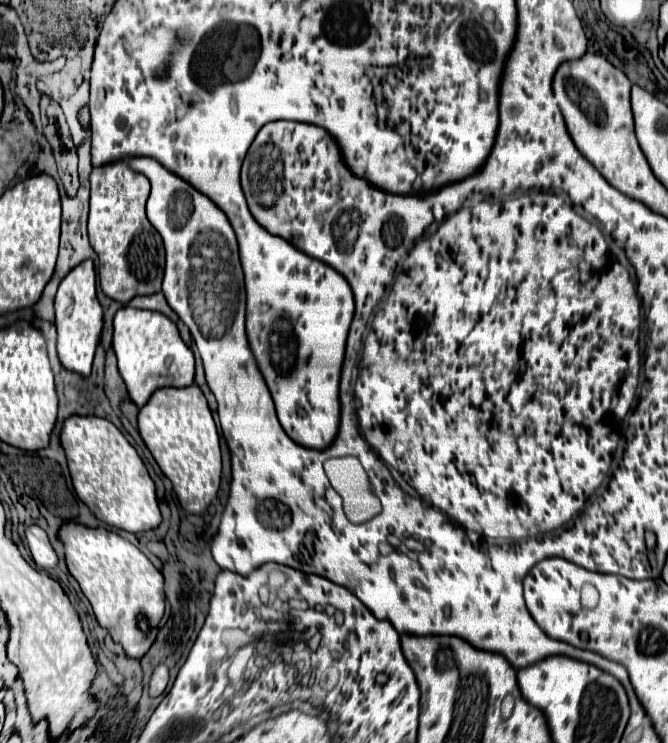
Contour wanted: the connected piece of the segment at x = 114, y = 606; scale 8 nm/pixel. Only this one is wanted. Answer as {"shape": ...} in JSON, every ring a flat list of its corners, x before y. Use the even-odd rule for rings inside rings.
{"shape":[[63,523,57,537,65,547,67,569,89,599,99,625,109,631,129,657,143,657,155,641,165,609,163,575,135,545,105,527,91,529,79,523]]}

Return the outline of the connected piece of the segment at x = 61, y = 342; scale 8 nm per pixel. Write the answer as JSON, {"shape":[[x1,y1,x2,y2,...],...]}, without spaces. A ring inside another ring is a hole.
{"shape":[[91,259,81,261,61,281,55,295,55,327,57,327,57,353,65,369,71,369,83,377,91,373,95,347,103,329,103,309,97,299,97,275]]}

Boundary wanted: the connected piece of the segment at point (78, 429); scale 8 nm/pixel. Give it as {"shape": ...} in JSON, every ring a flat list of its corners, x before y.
{"shape":[[71,415,65,419,59,437,67,455,73,489,99,521,129,533,147,531,161,523,155,483,137,451,111,421,95,415]]}

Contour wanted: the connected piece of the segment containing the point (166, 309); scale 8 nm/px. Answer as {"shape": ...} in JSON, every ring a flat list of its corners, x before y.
{"shape":[[155,293,155,295,143,295,143,297,133,297,133,299,131,299,127,305,137,307,137,309,151,309,151,311,159,311,159,313,167,315,171,321,173,321,173,317,177,317,177,315,173,313,173,309,167,305,167,301,165,301,163,293]]}

